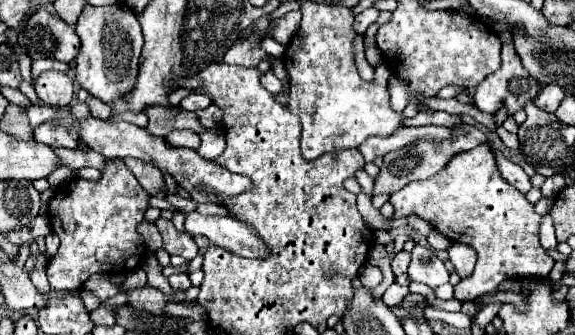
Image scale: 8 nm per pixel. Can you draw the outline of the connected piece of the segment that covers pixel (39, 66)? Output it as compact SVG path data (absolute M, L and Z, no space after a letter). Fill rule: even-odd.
M40 58L40 60L34 60L32 64L32 78L36 80L40 76L40 72L46 72L46 70L70 70L70 64L64 64L64 62L56 62L54 58Z

